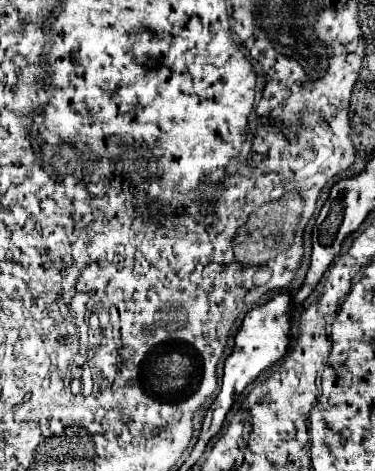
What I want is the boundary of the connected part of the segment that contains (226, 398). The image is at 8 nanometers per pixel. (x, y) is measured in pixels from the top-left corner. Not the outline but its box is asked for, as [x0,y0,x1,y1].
[193,293,293,453]

